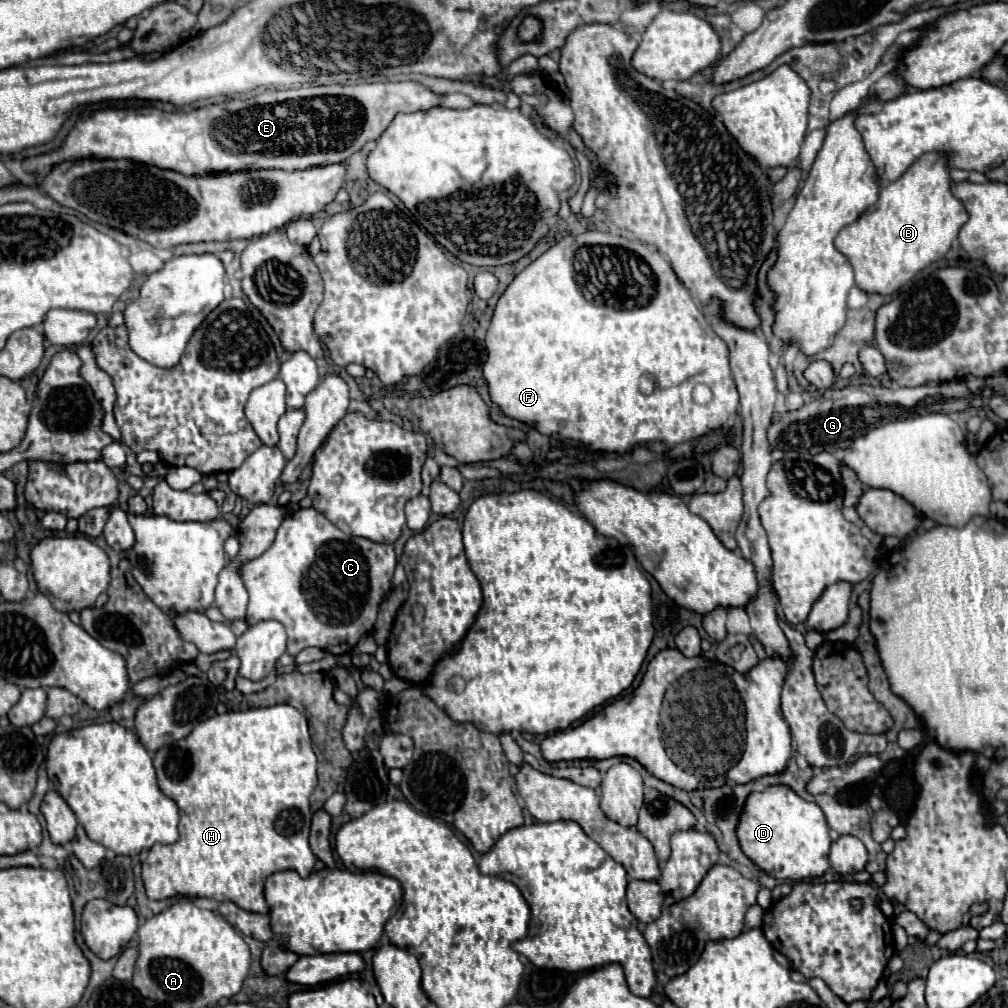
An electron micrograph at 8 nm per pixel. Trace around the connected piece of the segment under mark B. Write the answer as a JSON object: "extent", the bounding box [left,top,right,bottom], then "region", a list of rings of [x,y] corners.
{"extent":[834,153,968,295],"region":[[[924,153],[924,157],[918,157],[900,179],[880,187],[880,197],[876,205],[870,207],[870,215],[866,211],[858,221],[844,227],[834,245],[848,257],[858,289],[868,295],[890,295],[924,267],[942,259],[966,221],[968,213],[962,201],[950,191],[946,155]]]}

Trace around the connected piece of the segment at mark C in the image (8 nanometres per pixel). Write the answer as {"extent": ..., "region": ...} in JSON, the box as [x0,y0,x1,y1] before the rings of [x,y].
{"extent":[244,509,396,657],"region":[[[298,509],[286,515],[276,531],[274,543],[256,559],[244,565],[244,587],[250,595],[248,601],[248,625],[256,625],[266,619],[280,621],[288,633],[286,653],[296,657],[306,647],[320,647],[332,655],[350,653],[358,639],[374,629],[380,601],[390,591],[392,575],[396,567],[396,555],[392,543],[374,543],[364,537],[350,537],[336,529],[316,509]]]}

